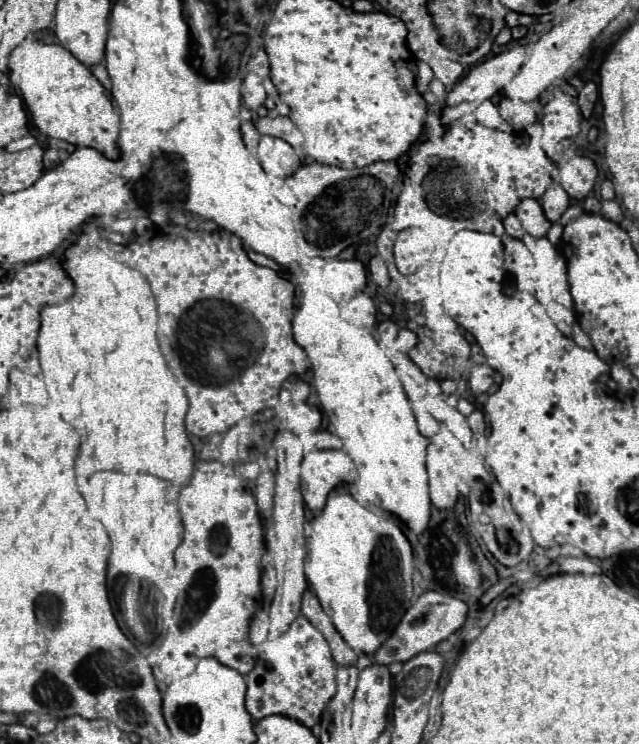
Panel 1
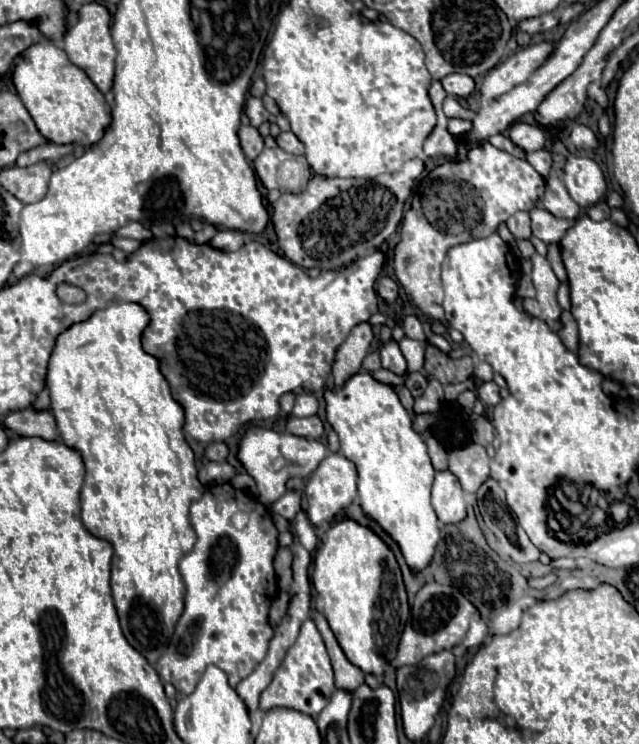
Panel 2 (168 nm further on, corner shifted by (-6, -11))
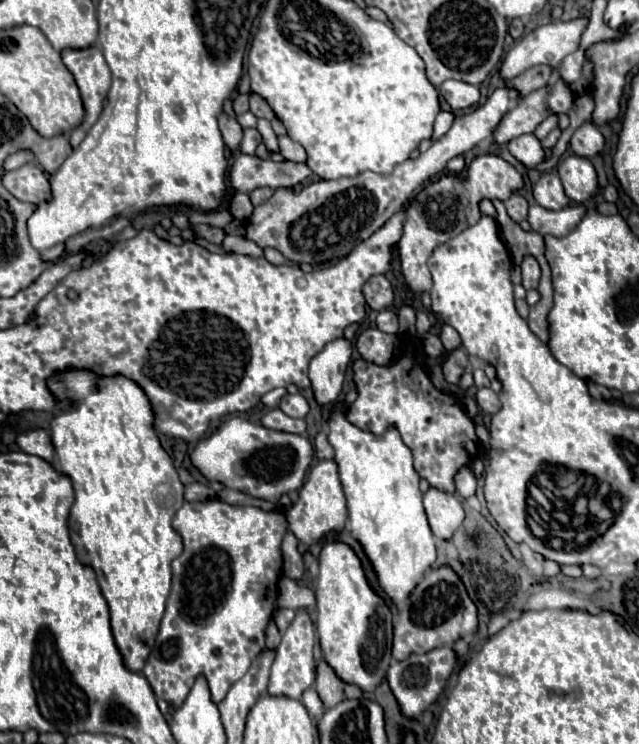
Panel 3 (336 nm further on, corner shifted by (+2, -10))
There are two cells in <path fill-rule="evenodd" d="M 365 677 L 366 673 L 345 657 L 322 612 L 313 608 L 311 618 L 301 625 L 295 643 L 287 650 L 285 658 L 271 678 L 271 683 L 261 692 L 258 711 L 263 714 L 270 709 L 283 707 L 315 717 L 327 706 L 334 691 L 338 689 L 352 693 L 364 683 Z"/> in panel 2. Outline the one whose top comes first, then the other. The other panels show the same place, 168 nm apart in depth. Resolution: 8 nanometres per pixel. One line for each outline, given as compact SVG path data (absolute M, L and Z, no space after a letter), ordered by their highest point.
M313 608L311 618L317 626L323 642L325 642L327 654L329 654L330 663L333 666L336 688L338 690L346 690L347 693L356 691L364 683L366 673L345 657L345 653L343 653L343 649L341 649L337 638L335 638L329 622L318 608Z
M310 618L301 625L295 643L287 650L287 654L278 669L275 670L269 686L261 692L258 711L263 714L270 709L283 707L315 717L327 706L328 699L336 690L333 666L331 666L325 642L313 619Z

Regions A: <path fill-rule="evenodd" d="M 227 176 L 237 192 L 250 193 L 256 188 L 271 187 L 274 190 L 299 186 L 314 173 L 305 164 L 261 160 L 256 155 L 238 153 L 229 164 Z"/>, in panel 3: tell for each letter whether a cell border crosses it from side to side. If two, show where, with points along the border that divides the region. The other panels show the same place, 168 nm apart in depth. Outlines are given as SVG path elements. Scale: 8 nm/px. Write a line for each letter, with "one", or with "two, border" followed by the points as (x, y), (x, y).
A: one

